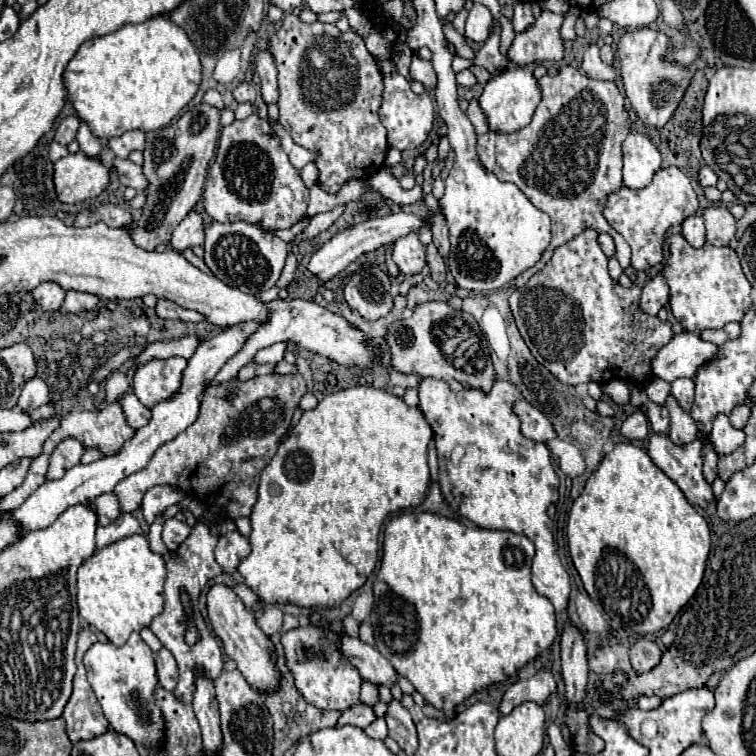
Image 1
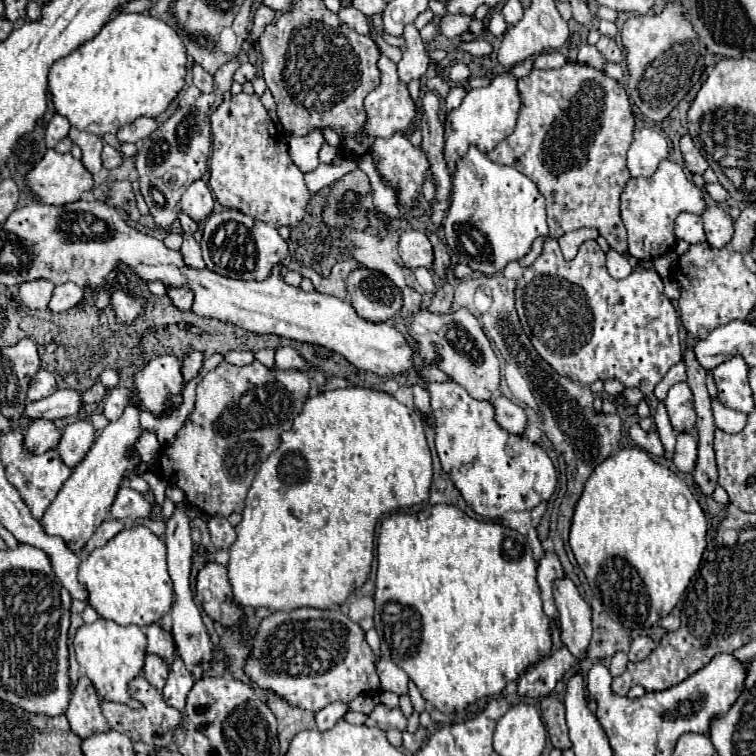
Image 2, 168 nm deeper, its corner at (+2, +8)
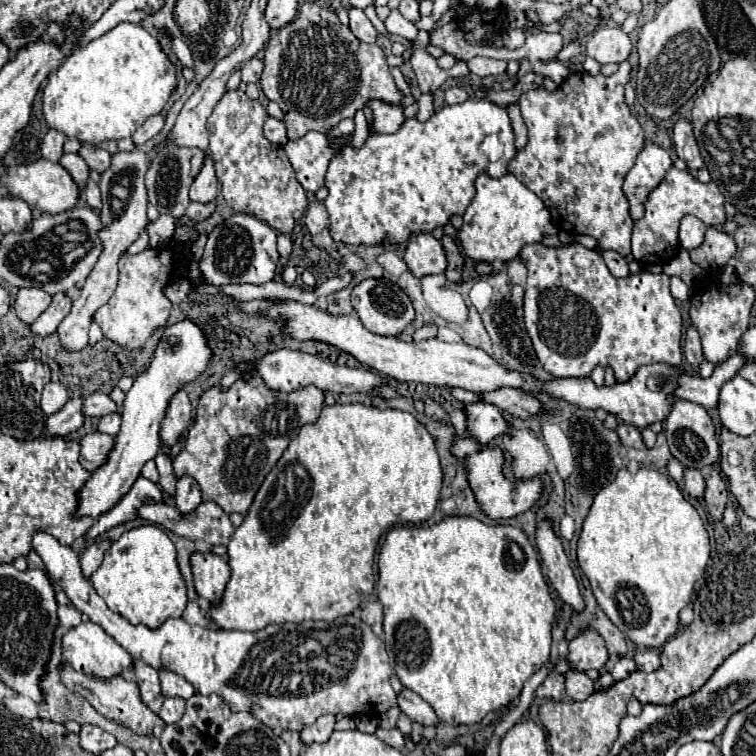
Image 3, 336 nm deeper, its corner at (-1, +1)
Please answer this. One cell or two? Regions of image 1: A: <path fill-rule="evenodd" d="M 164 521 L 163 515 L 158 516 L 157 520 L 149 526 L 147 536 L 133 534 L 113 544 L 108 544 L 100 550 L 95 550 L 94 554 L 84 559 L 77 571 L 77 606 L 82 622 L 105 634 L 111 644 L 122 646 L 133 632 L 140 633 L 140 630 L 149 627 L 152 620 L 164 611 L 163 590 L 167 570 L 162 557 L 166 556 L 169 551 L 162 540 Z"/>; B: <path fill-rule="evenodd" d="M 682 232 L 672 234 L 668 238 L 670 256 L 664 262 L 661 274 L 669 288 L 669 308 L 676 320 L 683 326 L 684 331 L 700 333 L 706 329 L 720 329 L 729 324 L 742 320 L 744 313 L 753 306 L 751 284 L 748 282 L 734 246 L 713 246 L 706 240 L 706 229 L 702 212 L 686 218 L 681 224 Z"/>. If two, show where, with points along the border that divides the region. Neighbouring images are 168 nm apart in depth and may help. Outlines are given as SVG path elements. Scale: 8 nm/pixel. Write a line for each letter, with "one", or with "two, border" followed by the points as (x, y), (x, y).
A: two, border (146, 536), (148, 546), (162, 556)
B: two, border (681, 233), (695, 247), (700, 247), (707, 241)

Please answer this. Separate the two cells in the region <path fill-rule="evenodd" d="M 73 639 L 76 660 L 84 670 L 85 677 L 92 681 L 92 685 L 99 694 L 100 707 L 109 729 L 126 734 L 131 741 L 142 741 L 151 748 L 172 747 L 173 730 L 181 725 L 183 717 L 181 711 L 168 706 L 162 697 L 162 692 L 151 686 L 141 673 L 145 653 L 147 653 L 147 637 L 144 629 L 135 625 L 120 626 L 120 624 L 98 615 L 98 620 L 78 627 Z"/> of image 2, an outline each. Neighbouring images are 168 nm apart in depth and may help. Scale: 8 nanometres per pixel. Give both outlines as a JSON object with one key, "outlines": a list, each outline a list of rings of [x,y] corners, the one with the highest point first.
{"outlines":[[[[98,615],[98,620],[78,627],[73,639],[76,660],[84,670],[85,677],[92,681],[99,697],[106,701],[119,702],[132,706],[132,708],[138,708],[140,703],[130,698],[127,688],[130,680],[139,676],[144,666],[145,653],[147,653],[147,637],[144,629],[135,625],[120,626]]],[[[143,673],[132,678],[127,689],[130,698],[140,703],[138,708],[132,708],[132,706],[119,702],[106,701],[106,699],[99,697],[102,714],[106,718],[109,729],[126,734],[126,737],[131,741],[142,741],[151,748],[172,747],[173,730],[177,729],[177,726],[181,725],[183,721],[181,711],[168,706],[162,697],[162,692],[149,684]]]]}

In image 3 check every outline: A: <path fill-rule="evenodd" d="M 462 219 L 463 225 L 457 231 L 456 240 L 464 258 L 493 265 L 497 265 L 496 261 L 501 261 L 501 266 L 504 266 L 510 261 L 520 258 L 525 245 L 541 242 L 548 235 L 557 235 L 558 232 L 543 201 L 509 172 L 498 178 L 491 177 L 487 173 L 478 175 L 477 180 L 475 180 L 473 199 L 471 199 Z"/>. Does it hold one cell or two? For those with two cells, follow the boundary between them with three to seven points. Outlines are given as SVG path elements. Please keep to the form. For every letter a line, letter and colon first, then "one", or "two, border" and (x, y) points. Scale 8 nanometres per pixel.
A: one

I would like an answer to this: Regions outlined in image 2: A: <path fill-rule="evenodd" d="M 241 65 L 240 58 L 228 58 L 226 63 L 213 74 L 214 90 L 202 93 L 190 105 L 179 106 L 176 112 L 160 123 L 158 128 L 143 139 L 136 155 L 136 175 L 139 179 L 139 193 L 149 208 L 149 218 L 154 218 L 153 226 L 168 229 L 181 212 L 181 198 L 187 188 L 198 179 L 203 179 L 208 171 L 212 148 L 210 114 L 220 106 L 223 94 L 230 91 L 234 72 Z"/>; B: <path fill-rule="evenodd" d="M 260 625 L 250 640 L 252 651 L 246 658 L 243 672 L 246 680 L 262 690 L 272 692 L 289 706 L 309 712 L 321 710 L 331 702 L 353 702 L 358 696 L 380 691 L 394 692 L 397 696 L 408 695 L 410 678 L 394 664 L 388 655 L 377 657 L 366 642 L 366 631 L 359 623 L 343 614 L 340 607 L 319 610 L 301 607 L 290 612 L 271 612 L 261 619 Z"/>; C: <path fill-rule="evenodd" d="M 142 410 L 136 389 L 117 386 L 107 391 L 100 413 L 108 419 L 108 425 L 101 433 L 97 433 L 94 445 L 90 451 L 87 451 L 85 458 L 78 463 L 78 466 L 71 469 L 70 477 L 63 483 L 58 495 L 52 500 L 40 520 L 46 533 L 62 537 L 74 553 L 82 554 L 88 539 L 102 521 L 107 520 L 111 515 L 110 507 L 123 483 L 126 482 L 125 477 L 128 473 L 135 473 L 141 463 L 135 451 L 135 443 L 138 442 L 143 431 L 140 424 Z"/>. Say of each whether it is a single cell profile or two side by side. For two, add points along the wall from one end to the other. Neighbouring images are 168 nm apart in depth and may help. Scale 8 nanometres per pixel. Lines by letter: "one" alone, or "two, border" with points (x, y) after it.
A: one
B: two, border (379, 657), (376, 660), (376, 673), (382, 690)
C: two, border (131, 390), (130, 401), (123, 408), (121, 414), (115, 420), (109, 421)

